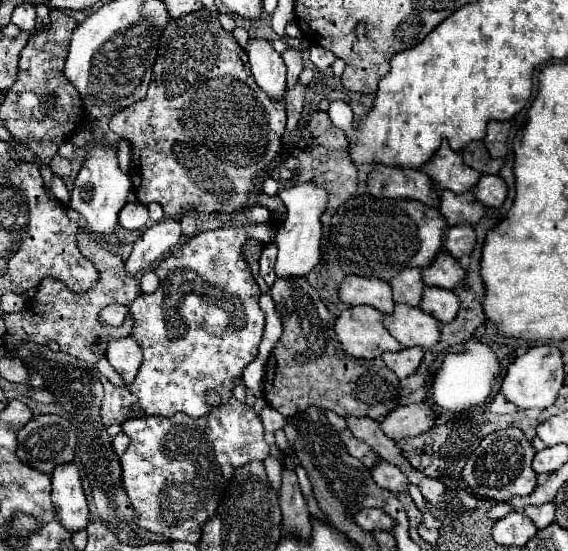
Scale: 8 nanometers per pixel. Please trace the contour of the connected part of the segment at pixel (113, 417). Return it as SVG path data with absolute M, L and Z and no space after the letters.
M103 382L105 398L101 402L101 420L105 422L105 426L109 424L121 424L127 418L127 410L135 412L135 416L139 416L139 400L135 398L135 394L129 392L127 386L117 388L111 382Z

